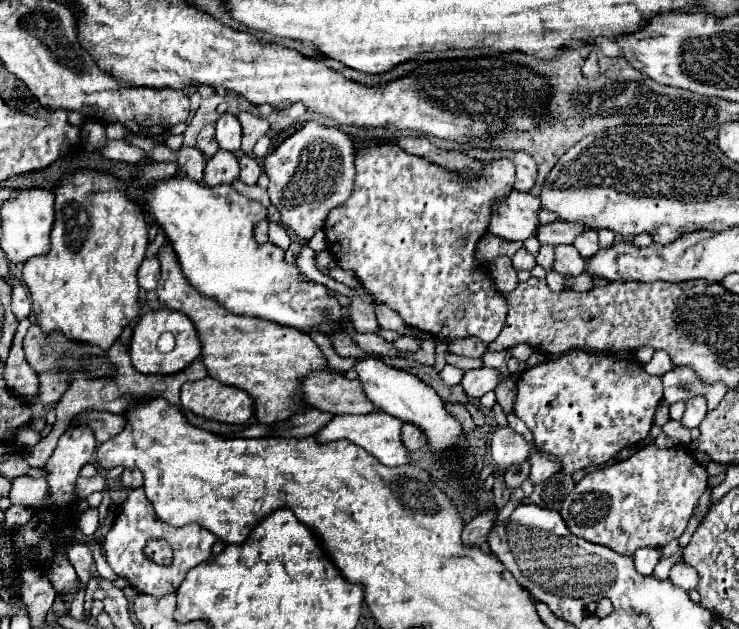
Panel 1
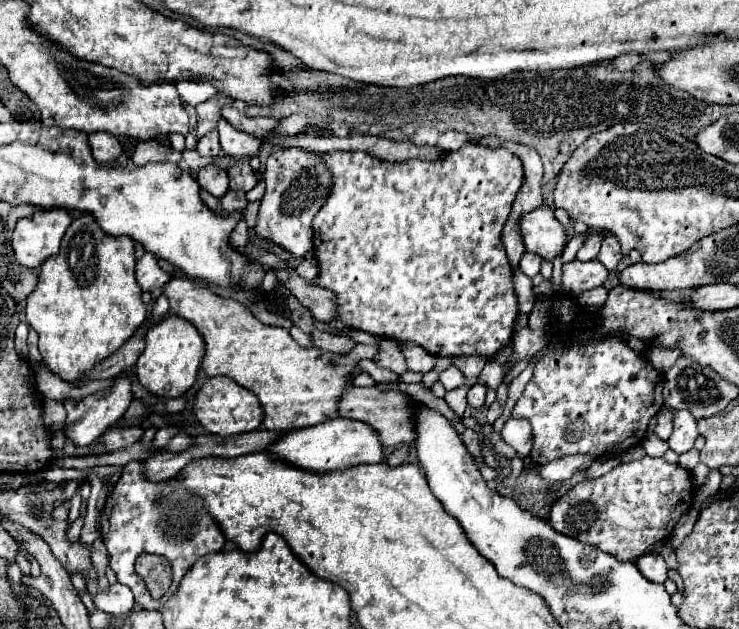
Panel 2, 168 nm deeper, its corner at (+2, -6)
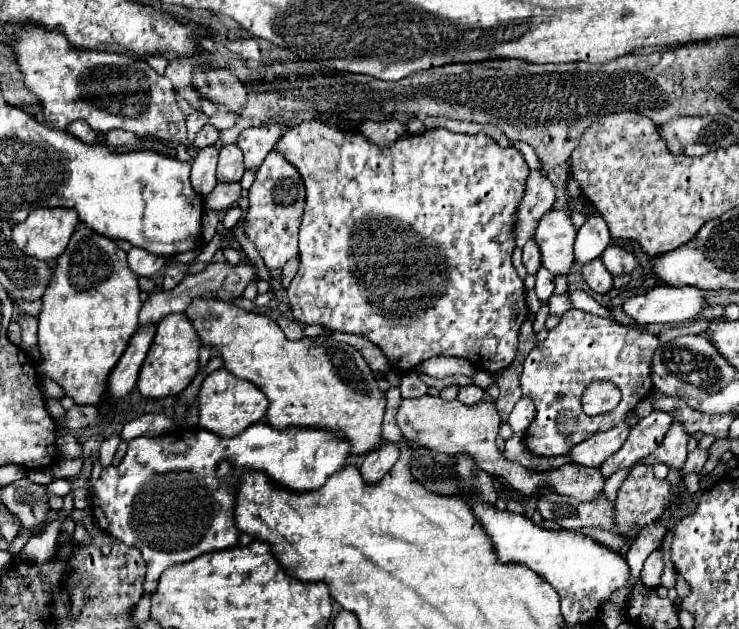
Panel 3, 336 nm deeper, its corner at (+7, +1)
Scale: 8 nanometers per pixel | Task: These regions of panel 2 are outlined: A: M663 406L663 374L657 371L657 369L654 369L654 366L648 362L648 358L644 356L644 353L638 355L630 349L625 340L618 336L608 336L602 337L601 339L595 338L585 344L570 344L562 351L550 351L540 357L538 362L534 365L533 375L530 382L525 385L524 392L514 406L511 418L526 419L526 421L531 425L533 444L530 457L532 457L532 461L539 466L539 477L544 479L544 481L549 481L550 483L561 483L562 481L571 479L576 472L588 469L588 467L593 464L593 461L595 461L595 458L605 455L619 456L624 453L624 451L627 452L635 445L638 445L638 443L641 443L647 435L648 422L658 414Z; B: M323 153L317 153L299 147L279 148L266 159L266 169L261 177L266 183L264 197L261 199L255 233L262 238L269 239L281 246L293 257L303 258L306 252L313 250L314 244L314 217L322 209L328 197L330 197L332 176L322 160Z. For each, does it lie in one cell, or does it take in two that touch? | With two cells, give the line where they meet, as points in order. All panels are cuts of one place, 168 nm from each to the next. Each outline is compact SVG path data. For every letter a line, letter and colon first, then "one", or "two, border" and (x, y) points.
A: two, border (594, 458), (584, 454), (569, 454), (554, 458), (539, 466)
B: one

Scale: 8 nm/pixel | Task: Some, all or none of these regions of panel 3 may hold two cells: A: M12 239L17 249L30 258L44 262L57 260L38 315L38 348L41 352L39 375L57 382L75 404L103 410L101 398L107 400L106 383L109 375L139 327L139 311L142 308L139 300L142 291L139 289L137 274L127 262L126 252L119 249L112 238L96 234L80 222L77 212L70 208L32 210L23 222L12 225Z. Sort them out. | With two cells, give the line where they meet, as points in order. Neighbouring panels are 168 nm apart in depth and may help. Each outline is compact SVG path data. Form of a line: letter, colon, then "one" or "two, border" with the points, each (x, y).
A: two, border (80, 222), (69, 241), (57, 259)

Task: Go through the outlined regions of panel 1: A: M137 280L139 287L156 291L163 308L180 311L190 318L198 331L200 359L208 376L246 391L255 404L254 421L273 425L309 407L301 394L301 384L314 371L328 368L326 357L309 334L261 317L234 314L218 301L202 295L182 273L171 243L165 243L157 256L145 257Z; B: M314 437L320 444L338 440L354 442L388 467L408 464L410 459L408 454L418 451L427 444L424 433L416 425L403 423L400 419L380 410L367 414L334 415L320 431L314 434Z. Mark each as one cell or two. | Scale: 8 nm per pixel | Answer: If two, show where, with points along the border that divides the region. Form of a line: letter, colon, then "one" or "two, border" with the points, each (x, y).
A: two, border (157, 256), (160, 263), (160, 273), (155, 290)
B: two, border (403, 423), (400, 428), (401, 443), (409, 452)

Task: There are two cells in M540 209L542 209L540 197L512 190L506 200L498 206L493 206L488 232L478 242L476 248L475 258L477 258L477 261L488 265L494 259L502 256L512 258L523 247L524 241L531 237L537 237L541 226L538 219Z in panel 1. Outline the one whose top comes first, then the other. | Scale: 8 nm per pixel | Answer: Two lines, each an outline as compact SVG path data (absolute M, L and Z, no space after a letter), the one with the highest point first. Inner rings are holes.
M512 190L506 200L498 206L493 206L488 232L508 241L524 242L531 237L537 237L541 226L538 219L540 209L542 209L540 197Z
M486 232L482 240L478 242L475 258L477 258L478 262L488 265L491 261L494 261L494 259L502 256L512 258L521 247L523 247L523 242L508 241L502 239L502 237L498 237L498 235Z

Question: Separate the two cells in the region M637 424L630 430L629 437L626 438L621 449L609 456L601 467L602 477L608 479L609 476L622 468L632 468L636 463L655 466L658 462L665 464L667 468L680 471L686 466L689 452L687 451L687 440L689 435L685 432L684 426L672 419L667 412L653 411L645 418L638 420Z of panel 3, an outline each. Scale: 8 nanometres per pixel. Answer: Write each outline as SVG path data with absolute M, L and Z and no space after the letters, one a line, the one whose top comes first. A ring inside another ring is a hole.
M653 411L638 421L621 449L609 456L599 467L604 479L622 468L632 468L642 457L652 454L662 443L662 439L665 439L675 420L667 412Z
M675 420L659 447L652 454L642 457L639 462L651 466L661 462L667 468L673 468L676 471L683 470L689 454L687 451L688 439L689 435L685 432L684 426Z

